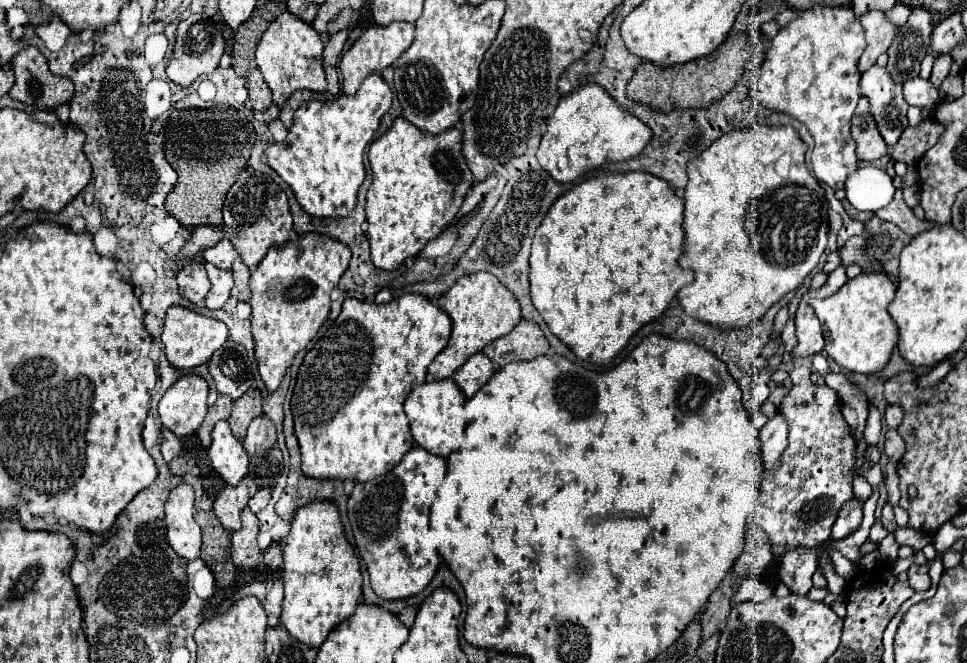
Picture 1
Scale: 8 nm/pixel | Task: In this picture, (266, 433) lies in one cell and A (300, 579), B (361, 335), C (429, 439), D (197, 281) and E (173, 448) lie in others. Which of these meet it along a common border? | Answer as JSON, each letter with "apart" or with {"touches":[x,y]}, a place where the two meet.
{"A":"apart","B":"apart","C":"apart","D":"apart","E":"apart"}

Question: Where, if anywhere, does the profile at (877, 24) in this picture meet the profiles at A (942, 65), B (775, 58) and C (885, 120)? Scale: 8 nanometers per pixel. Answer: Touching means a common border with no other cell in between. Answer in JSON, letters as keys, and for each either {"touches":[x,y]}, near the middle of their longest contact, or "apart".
{"A":"apart","B":{"touches":[865,44]},"C":{"touches":[869,69]}}

